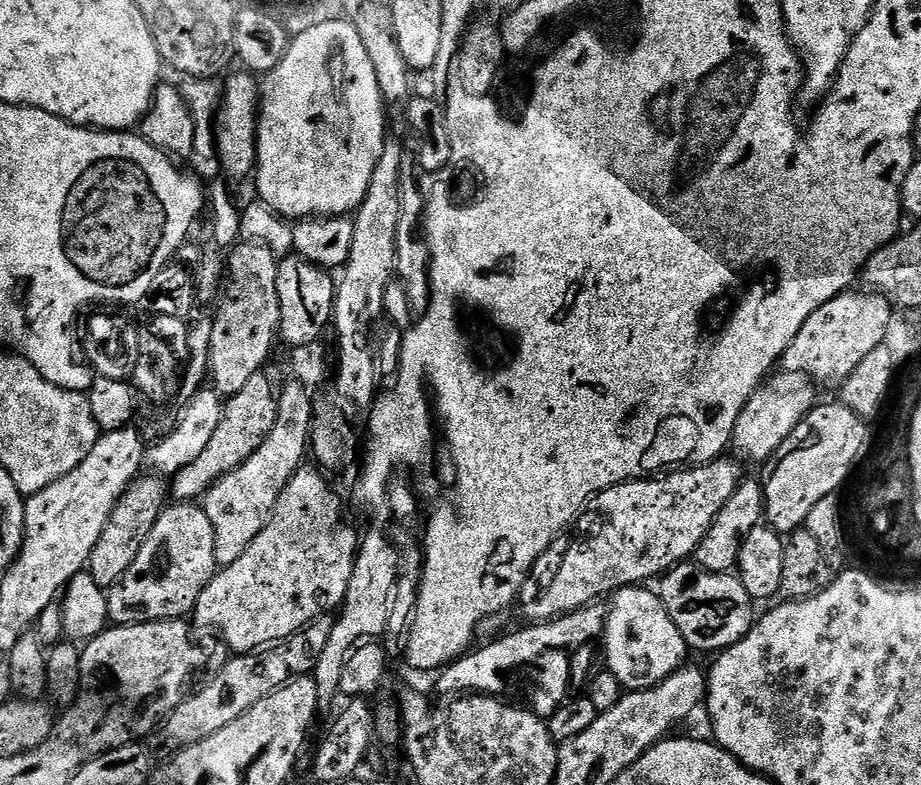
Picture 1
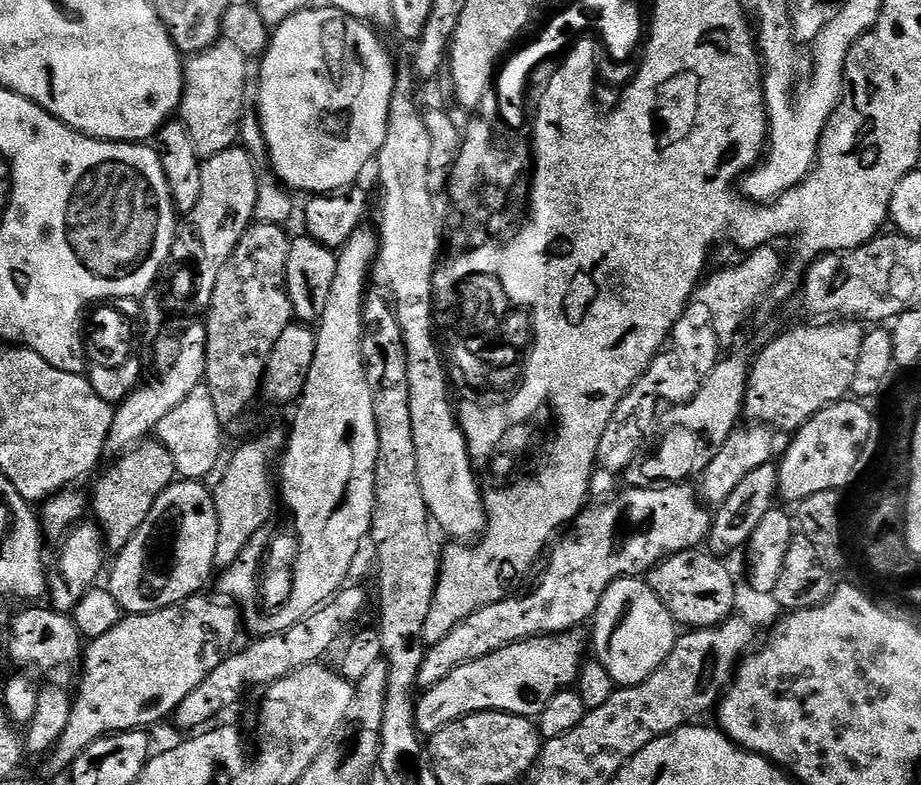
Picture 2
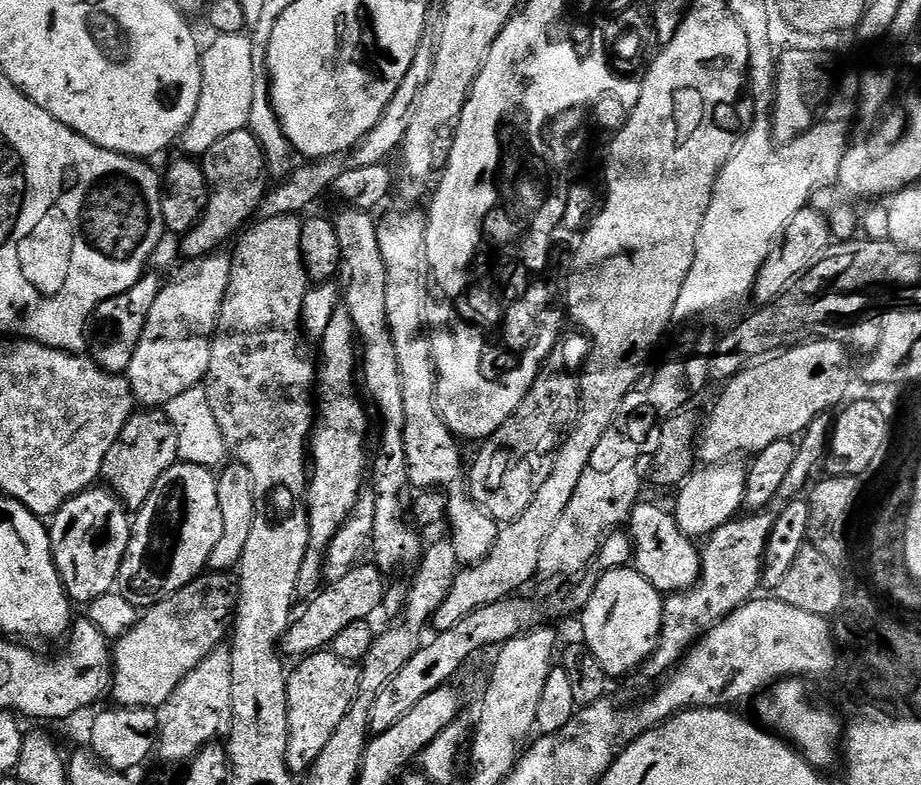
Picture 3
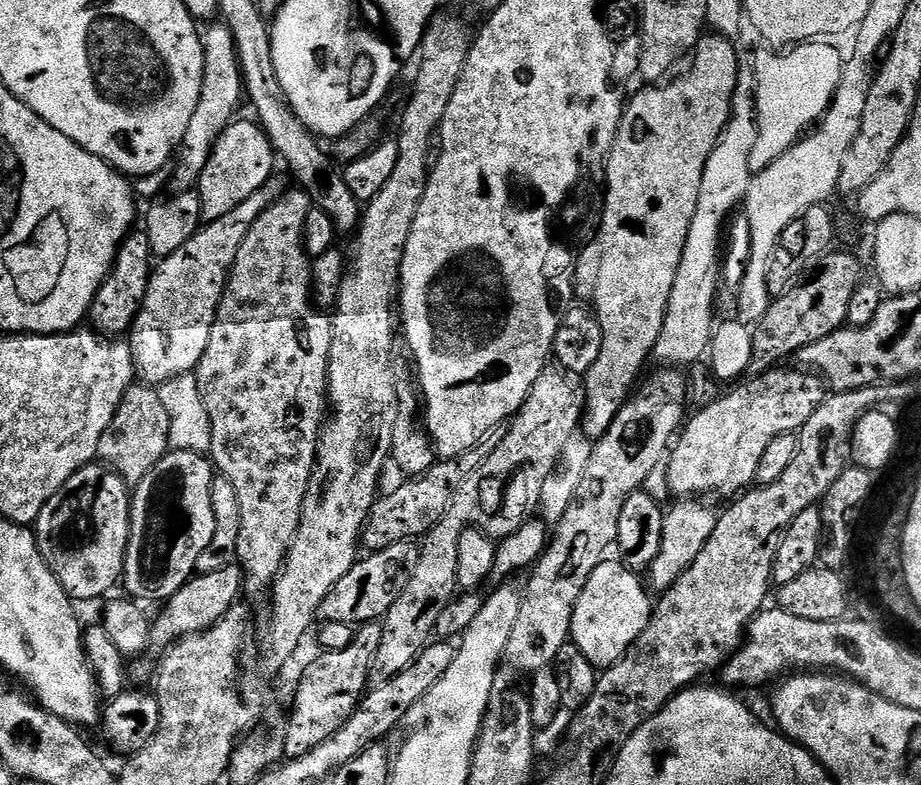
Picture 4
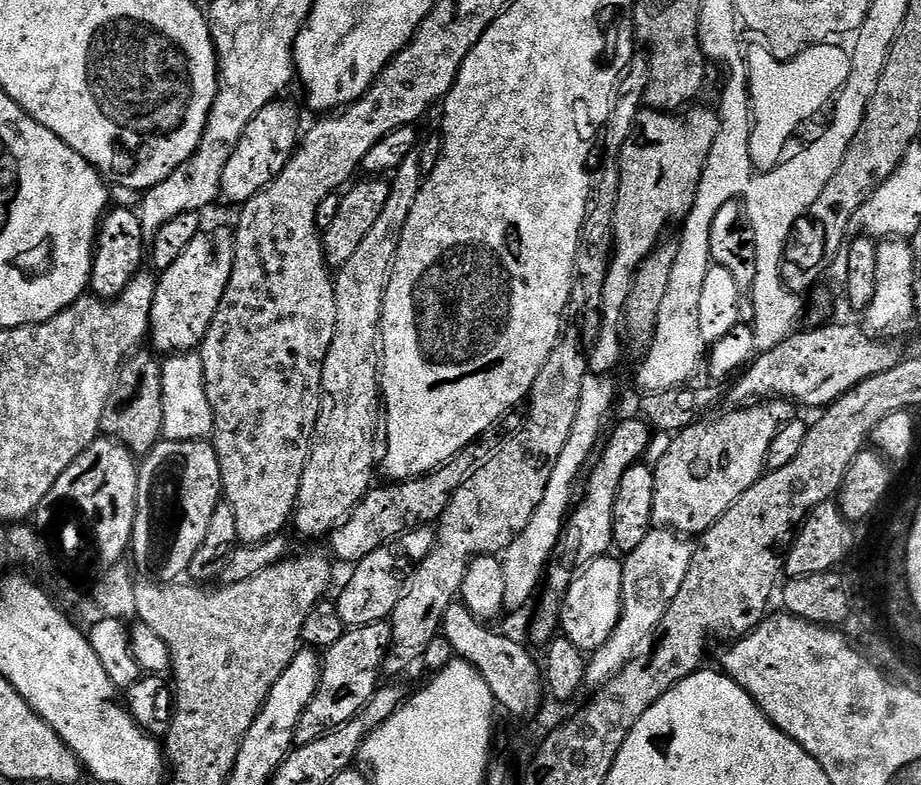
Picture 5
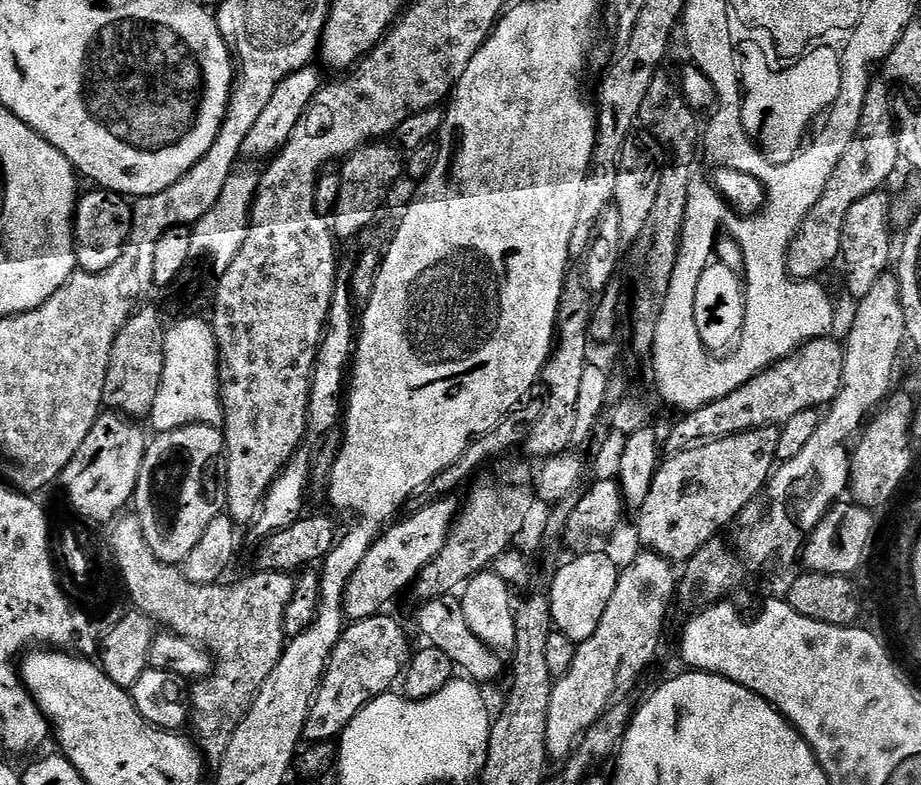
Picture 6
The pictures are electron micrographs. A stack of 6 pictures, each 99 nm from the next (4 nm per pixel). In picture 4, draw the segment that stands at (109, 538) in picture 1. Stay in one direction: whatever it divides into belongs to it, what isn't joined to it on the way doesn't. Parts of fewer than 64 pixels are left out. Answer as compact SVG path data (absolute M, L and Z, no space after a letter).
M136 382L123 395L110 426L98 444L97 457L119 473L129 487L135 488L170 450L169 434L170 416L159 391L151 385Z

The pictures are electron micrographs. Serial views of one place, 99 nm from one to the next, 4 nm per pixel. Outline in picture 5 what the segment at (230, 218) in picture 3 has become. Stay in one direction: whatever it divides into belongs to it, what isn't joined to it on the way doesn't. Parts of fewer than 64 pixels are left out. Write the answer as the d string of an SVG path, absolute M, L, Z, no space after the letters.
M273 102L262 106L258 114L246 126L246 134L238 142L234 154L226 162L226 170L222 170L222 182L220 183L220 195L226 201L243 206L254 194L258 194L282 170L288 161L292 159L292 153L298 147L298 141L302 136L300 128L300 116L296 113L296 108L292 104L280 104Z

